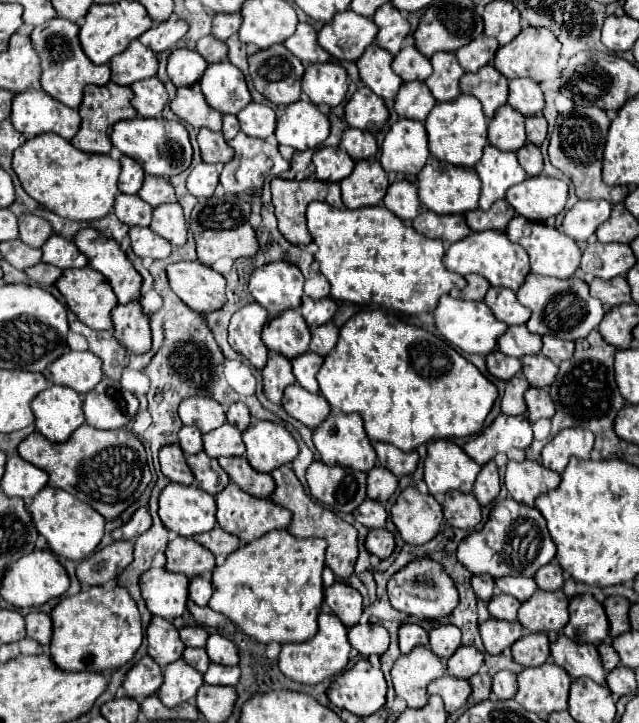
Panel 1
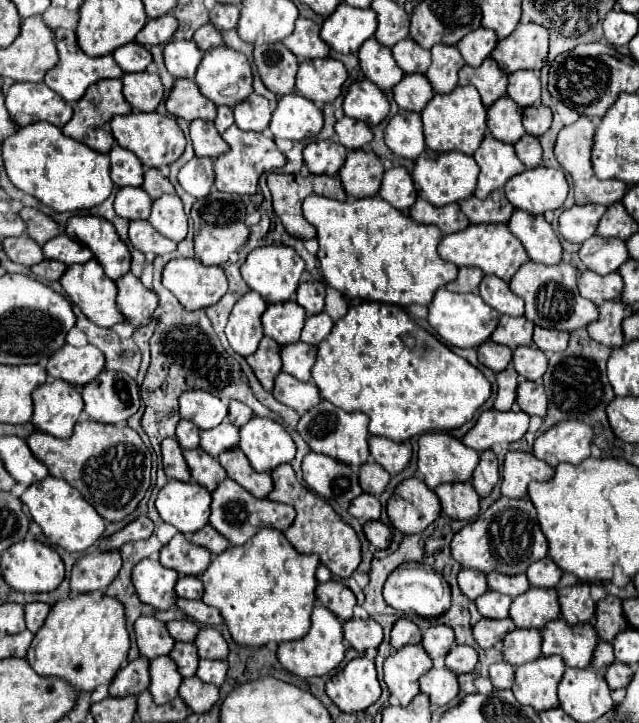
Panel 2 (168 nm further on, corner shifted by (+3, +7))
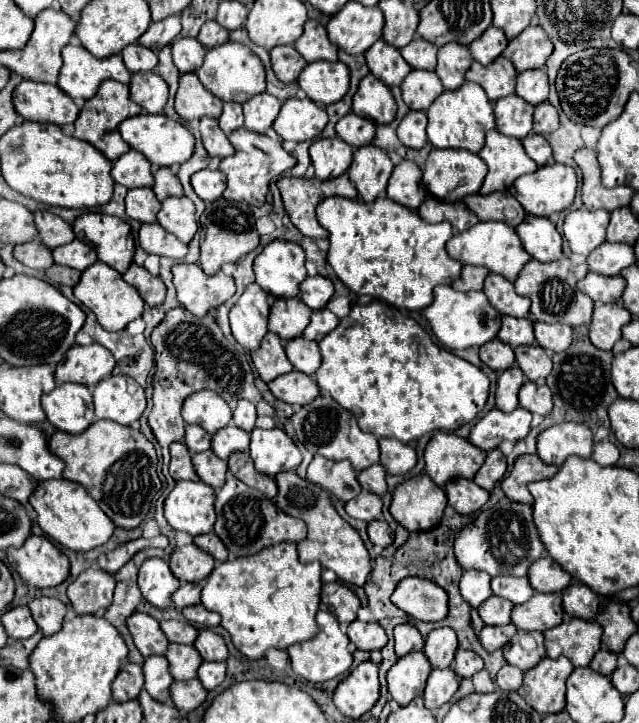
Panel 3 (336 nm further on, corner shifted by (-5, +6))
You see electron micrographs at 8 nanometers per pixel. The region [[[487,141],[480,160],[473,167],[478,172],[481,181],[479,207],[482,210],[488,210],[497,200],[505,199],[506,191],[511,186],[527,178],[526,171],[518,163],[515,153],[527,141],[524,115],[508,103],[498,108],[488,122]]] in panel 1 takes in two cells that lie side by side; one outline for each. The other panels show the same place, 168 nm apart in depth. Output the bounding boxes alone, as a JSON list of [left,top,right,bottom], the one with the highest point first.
[[487,103,527,151],[473,142,527,209]]

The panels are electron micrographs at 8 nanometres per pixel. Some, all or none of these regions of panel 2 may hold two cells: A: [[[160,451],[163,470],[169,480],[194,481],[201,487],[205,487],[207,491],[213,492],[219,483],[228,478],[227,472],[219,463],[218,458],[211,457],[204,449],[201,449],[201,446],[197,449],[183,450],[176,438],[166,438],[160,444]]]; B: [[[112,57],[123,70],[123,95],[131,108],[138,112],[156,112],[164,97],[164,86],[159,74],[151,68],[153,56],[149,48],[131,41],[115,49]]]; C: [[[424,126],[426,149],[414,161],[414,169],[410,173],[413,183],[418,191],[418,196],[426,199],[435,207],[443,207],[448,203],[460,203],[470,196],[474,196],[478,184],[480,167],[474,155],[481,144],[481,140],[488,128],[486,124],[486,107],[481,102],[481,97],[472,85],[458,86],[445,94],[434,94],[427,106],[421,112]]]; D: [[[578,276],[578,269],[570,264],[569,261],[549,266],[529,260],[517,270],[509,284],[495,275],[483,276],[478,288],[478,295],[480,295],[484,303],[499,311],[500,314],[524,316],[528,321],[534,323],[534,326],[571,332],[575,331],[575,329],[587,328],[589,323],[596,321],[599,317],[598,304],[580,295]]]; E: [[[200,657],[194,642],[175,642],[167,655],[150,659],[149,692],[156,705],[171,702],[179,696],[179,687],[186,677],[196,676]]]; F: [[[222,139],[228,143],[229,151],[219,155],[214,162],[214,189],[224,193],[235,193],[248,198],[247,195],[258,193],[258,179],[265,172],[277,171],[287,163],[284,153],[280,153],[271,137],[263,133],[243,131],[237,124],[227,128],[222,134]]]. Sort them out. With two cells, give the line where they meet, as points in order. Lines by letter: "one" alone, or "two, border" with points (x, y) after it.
A: two, border (184, 450), (182, 452), (184, 461), (190, 470), (190, 477), (193, 480)
B: two, border (151, 68), (137, 71), (124, 74)
C: two, border (426, 148), (439, 151), (458, 150), (471, 156)
D: two, border (508, 284), (522, 300), (524, 315)
E: two, border (167, 654), (174, 660), (178, 672), (183, 678)
F: one

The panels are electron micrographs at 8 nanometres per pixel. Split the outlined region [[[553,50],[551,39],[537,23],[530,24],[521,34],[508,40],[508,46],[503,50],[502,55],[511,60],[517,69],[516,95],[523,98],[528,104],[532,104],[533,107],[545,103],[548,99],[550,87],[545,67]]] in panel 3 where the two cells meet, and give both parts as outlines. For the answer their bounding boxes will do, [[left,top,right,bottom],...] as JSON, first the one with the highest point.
[[502,23,554,72],[516,69,550,106]]

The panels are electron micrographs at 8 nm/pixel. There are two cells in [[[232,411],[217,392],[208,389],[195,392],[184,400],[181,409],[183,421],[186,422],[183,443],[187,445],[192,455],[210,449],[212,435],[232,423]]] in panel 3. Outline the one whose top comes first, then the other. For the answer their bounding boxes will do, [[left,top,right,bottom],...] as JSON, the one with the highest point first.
[[181,389,232,435],[184,424,212,455]]

